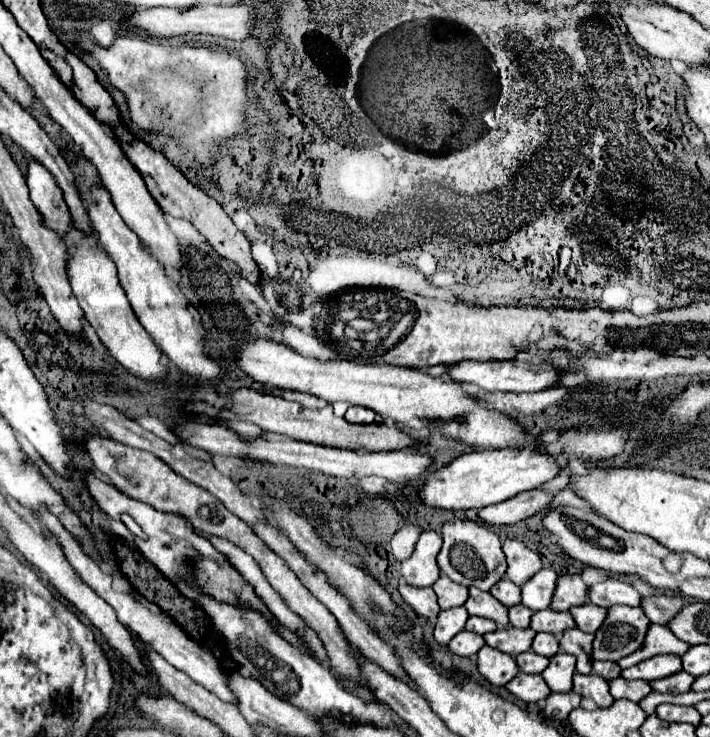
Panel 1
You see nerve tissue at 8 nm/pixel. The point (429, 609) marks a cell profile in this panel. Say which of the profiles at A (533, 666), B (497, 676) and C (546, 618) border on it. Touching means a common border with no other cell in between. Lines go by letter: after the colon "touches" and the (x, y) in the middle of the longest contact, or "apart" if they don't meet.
A: apart
B: apart
C: apart

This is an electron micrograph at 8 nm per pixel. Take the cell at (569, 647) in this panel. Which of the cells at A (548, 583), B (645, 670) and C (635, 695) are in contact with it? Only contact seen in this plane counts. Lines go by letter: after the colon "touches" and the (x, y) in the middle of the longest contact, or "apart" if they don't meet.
A: apart
B: apart
C: apart

